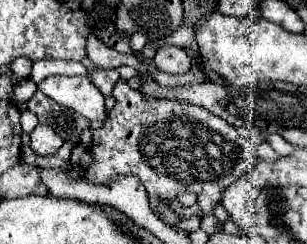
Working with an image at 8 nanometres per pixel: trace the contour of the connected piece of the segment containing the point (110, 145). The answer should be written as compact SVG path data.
M124 80L114 86L114 108L100 130L94 130L92 162L84 168L90 184L108 184L118 176L136 176L148 192L150 208L160 218L158 204L172 204L180 194L194 192L202 214L212 214L218 196L256 160L258 142L266 140L258 128L236 128L190 102L148 98Z

